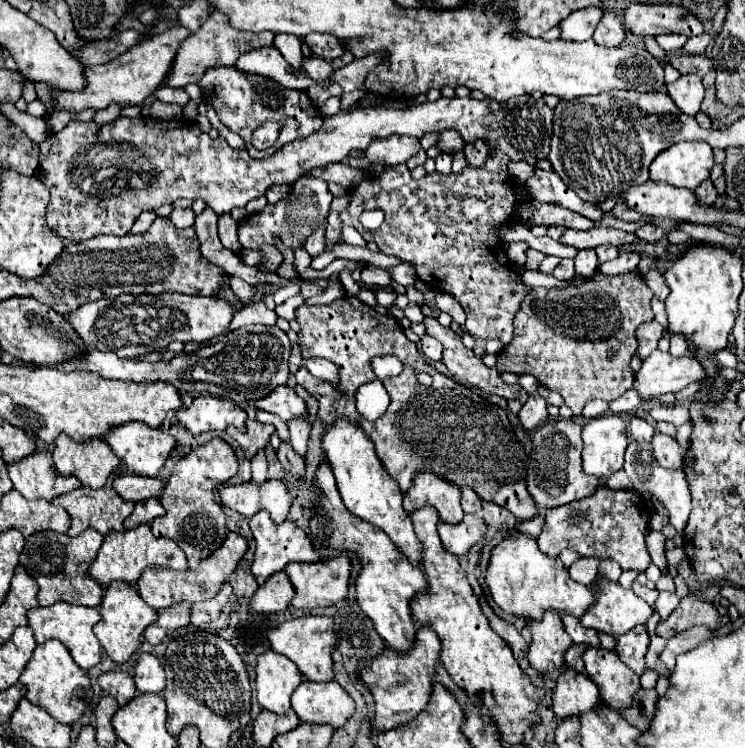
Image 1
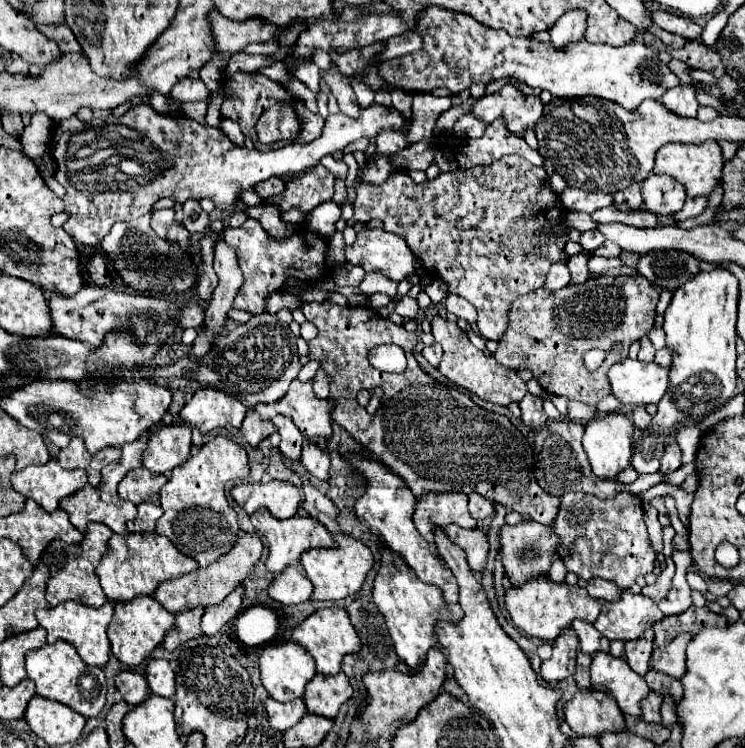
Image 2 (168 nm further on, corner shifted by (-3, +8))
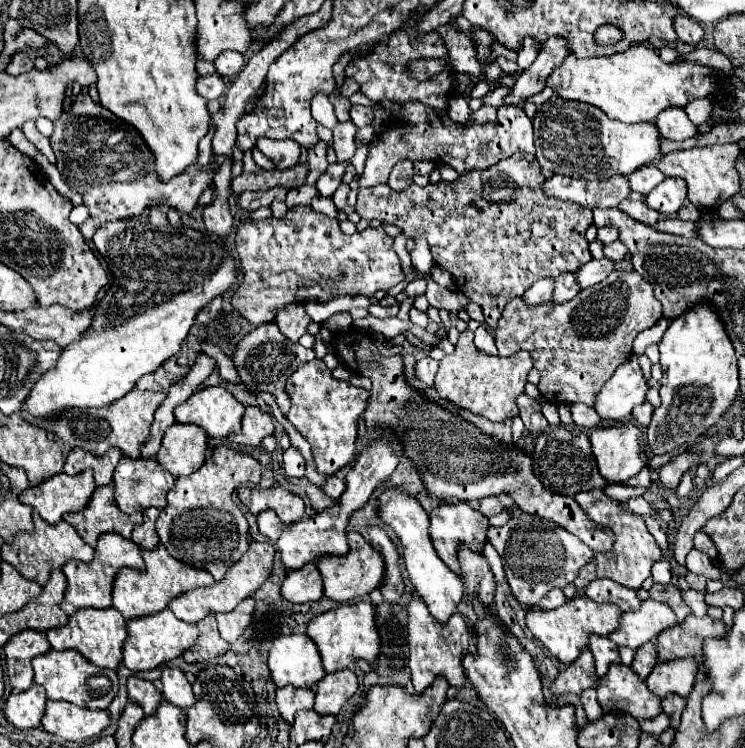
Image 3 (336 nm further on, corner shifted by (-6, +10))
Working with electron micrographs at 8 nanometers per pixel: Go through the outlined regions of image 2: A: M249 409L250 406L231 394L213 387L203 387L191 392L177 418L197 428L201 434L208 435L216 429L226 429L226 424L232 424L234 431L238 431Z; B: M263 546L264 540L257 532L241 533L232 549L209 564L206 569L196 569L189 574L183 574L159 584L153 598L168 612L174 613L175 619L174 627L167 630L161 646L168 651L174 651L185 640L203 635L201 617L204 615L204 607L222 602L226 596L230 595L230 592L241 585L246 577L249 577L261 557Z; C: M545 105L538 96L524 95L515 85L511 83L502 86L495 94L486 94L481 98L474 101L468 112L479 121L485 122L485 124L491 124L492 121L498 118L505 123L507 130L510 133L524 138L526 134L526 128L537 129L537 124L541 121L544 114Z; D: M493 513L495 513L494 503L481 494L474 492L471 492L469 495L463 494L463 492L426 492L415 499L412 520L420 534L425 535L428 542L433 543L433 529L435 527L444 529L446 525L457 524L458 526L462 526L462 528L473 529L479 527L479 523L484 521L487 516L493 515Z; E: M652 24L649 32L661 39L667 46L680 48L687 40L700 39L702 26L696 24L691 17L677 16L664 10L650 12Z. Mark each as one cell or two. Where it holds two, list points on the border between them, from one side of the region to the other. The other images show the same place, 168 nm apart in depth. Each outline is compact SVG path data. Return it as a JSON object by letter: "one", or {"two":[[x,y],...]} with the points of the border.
{"A":"one","B":{"two":[[203,607],[197,605],[193,608],[174,613]]},"C":"one","D":{"two":[[468,495],[467,510],[479,522]]},"E":{"two":[[652,23],[670,31],[687,39]]}}

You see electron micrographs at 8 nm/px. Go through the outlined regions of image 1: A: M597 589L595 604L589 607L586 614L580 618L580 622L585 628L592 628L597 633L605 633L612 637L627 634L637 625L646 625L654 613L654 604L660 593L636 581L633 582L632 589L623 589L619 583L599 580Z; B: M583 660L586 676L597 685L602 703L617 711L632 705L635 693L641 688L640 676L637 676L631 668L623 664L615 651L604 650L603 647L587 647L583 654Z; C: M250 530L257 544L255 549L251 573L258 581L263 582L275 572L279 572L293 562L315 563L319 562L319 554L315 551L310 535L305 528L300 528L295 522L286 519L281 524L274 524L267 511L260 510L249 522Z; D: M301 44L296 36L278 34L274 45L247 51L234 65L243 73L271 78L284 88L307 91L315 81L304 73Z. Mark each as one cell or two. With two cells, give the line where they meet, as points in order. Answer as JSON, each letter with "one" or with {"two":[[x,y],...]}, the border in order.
{"A":{"two":[[632,588],[634,593],[653,607]]},"B":"one","C":"one","D":{"two":[[274,45],[288,63],[295,69],[303,71]]}}

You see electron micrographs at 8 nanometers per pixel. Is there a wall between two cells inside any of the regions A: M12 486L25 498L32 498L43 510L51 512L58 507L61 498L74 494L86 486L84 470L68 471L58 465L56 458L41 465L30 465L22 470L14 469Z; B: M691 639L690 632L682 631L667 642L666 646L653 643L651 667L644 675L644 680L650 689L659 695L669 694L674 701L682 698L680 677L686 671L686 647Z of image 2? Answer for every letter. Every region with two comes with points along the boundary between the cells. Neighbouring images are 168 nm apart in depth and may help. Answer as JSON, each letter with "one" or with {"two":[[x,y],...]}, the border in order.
{"A":"one","B":{"two":[[651,667],[660,669],[679,679]]}}

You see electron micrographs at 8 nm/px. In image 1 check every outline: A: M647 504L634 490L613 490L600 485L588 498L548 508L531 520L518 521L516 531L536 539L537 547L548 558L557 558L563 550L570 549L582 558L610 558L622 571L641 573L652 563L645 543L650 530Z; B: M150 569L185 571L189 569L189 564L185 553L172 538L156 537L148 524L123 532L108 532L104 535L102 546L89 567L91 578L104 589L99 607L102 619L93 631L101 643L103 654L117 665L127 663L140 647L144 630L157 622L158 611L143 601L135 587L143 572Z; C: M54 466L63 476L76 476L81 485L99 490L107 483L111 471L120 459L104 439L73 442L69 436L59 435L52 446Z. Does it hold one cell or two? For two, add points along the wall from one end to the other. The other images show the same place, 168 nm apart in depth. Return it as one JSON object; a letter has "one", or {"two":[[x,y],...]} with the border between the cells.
{"A":{"two":[[542,512],[543,523],[536,539]]},"B":{"two":[[134,585],[116,580],[104,589]]},"C":"one"}

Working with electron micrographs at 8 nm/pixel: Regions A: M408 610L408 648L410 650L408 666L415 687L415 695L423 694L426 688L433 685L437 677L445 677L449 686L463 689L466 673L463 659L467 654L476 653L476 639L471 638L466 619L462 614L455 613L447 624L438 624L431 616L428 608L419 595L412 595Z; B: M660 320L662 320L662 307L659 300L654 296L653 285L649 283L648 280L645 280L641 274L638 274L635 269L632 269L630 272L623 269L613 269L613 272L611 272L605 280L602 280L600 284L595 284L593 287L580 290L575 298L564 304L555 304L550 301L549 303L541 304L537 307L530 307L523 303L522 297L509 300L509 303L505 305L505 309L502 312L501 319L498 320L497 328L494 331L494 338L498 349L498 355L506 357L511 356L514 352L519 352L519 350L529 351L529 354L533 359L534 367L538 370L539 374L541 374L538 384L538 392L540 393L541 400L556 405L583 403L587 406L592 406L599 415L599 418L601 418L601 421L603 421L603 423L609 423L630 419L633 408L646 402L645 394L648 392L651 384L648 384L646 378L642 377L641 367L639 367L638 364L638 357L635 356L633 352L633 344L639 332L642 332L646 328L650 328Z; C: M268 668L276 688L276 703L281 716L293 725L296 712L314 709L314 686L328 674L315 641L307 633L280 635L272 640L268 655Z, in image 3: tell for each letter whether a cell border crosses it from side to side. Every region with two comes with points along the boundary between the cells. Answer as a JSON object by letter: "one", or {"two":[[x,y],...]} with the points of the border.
{"A":"one","B":{"two":[[633,355],[622,363],[600,387],[593,401],[593,406]]},"C":{"two":[[277,687],[289,684],[296,687],[309,687],[313,689]]}}

